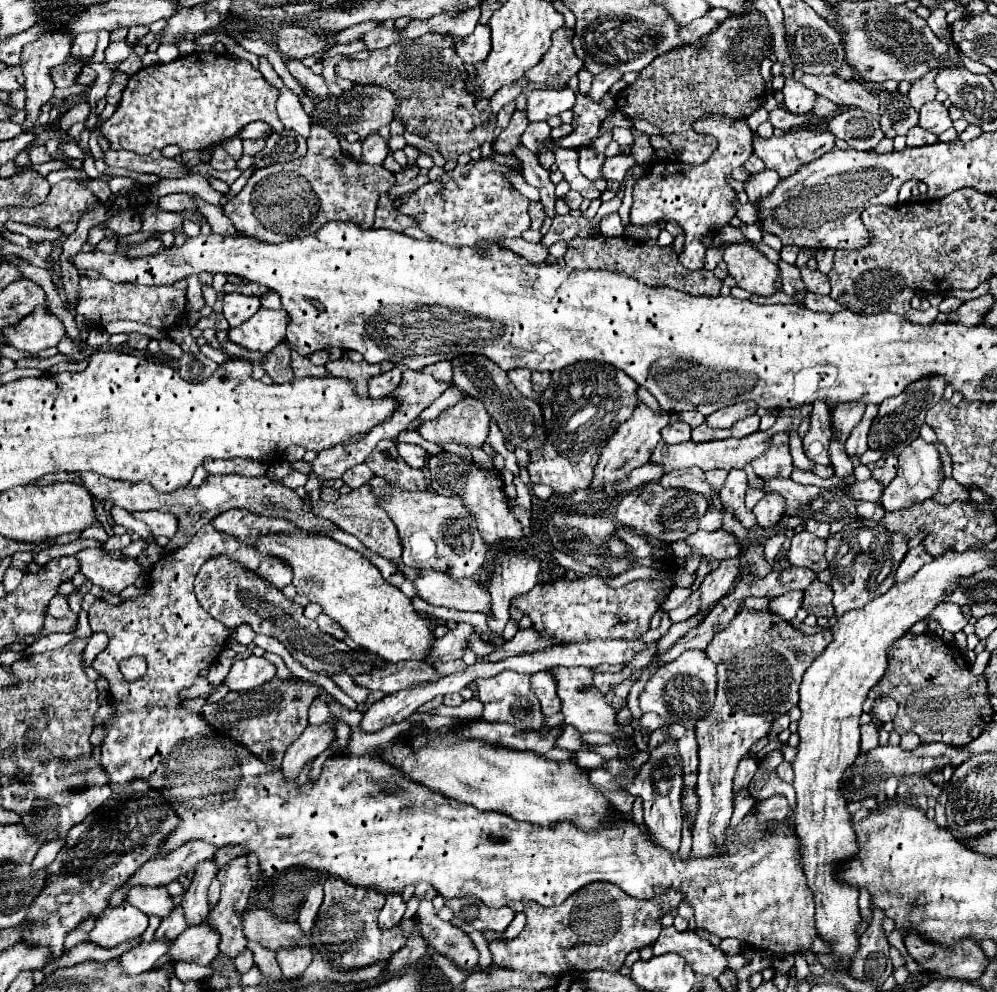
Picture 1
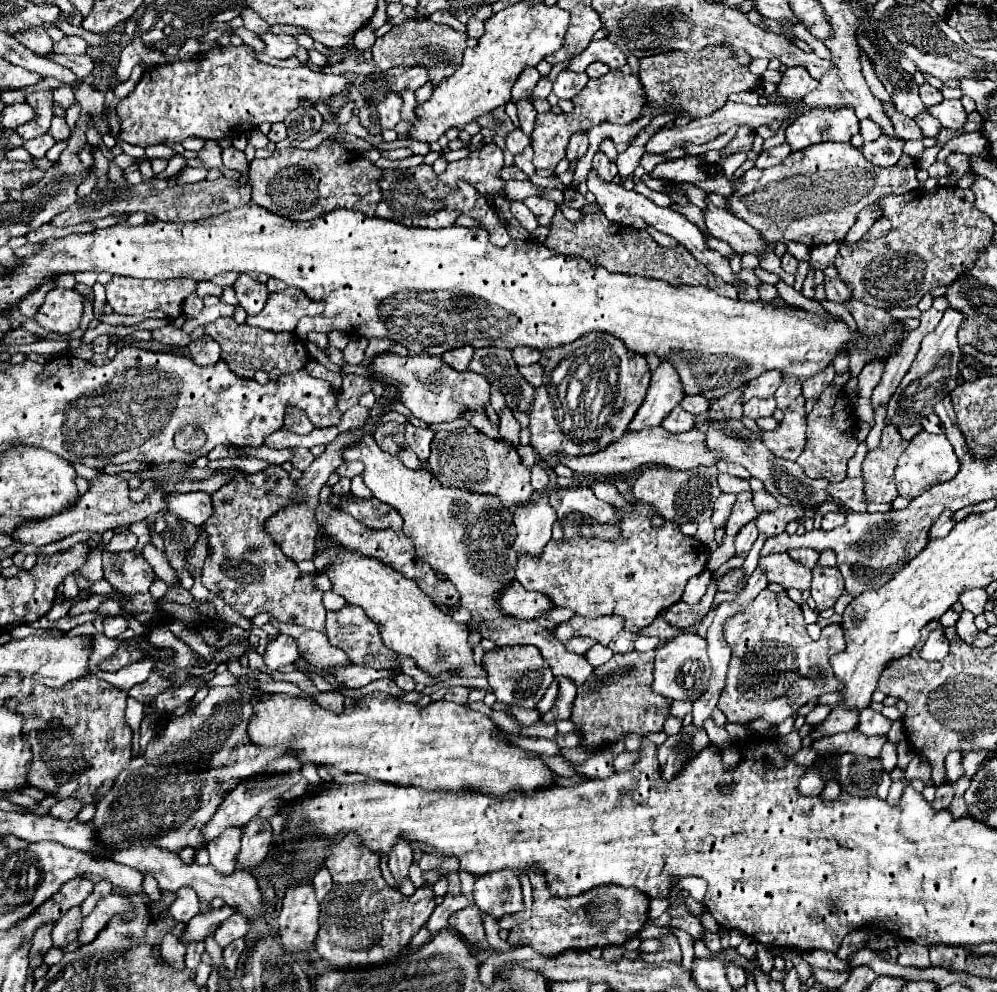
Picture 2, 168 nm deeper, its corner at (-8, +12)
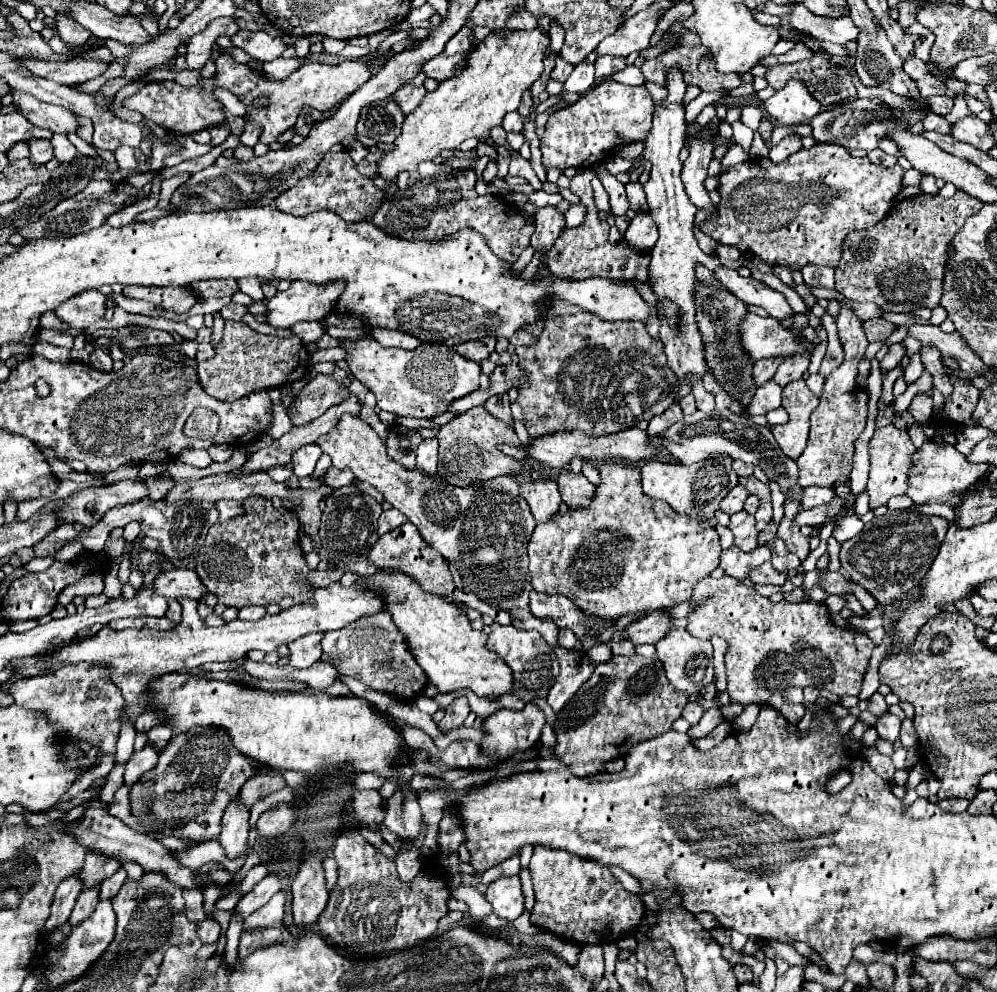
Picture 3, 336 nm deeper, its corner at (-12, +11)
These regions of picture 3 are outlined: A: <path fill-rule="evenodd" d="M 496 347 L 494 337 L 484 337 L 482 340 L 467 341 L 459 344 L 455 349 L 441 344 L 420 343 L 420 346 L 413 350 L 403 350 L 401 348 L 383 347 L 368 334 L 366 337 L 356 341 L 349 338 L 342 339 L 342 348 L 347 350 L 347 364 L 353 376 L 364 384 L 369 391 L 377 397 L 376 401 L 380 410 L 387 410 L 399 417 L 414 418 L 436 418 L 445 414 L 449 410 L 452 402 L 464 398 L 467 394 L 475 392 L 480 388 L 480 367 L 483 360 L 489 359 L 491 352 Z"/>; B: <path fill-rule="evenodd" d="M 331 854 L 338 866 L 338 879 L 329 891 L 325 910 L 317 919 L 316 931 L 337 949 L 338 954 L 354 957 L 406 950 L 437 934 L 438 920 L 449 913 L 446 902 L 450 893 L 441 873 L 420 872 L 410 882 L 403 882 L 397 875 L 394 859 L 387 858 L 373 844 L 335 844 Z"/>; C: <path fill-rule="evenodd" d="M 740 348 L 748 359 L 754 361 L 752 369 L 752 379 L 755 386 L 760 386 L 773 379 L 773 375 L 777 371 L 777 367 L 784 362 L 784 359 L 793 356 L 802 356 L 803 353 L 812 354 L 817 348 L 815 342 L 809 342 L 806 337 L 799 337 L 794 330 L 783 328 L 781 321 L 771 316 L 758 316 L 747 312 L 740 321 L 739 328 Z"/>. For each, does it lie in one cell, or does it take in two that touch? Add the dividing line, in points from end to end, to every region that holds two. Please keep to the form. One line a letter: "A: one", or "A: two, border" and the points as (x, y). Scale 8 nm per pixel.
A: two, border (453, 349), (466, 359), (470, 359), (479, 365)
B: one
C: two, border (784, 358), (782, 356), (766, 357), (754, 362)

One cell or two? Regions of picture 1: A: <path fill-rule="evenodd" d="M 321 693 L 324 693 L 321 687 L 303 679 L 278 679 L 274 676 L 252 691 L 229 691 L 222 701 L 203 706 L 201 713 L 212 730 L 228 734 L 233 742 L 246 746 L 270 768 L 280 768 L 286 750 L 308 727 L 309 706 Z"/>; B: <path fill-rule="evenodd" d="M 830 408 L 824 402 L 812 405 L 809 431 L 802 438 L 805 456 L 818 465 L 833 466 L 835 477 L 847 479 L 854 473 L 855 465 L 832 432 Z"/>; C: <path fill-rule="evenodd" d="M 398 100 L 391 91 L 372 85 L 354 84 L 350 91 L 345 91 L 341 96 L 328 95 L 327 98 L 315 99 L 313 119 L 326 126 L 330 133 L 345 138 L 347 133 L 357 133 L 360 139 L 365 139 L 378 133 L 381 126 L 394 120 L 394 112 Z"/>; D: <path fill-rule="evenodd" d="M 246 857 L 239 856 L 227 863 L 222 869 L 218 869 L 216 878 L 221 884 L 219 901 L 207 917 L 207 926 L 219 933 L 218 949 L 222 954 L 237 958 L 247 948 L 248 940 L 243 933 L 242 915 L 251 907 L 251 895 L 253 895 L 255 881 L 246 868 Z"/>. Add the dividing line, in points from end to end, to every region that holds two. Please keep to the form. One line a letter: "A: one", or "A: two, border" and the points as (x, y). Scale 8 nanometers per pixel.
A: one
B: two, border (832, 434), (828, 447), (828, 457), (832, 465)
C: one
D: one

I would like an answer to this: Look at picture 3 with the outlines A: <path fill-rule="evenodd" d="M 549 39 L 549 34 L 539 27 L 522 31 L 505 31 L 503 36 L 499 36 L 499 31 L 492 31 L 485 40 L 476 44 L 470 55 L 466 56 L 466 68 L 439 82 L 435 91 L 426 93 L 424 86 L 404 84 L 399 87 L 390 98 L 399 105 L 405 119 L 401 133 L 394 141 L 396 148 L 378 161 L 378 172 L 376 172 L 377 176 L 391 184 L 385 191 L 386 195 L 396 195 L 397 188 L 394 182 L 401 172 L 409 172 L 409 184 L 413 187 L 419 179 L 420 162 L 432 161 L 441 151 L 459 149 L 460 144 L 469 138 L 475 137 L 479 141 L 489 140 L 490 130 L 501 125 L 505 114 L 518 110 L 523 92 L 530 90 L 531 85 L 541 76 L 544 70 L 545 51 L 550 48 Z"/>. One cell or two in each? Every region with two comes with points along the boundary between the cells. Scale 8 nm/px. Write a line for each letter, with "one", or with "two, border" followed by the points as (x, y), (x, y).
A: two, border (426, 93), (414, 110), (405, 115)

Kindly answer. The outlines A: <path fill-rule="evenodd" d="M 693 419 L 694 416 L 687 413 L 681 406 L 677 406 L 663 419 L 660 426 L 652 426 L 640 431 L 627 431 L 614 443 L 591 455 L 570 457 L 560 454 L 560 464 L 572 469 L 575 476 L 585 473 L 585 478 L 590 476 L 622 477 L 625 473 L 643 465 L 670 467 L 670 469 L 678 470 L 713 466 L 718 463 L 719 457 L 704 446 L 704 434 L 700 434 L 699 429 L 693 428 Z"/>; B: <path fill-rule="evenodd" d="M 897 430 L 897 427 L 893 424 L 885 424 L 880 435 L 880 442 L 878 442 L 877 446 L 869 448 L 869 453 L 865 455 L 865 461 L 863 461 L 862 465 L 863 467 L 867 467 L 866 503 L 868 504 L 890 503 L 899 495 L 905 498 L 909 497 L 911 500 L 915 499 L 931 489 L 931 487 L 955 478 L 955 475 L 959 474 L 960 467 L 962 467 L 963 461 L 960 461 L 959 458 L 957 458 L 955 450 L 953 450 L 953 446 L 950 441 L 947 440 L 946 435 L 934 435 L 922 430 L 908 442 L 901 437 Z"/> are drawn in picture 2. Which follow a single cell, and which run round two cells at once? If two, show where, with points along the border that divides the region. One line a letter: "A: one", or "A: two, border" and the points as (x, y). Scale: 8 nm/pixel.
A: two, border (660, 426), (673, 433), (692, 428)
B: two, border (909, 442), (898, 456), (893, 469), (895, 488), (899, 494)

